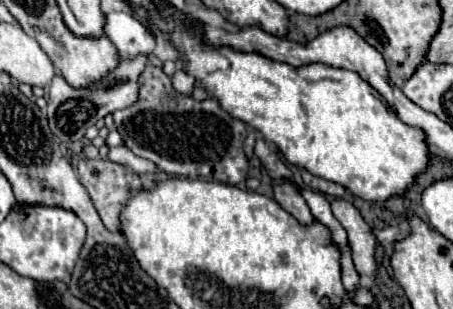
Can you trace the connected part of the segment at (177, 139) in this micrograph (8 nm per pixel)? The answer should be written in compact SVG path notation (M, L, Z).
M151 63L145 67L139 75L137 103L115 111L113 121L125 147L137 157L153 161L159 171L189 179L203 177L229 185L237 185L247 177L249 161L243 151L247 125L223 111L213 97L197 101L189 95L177 93L171 85L171 77L165 75L161 67Z

